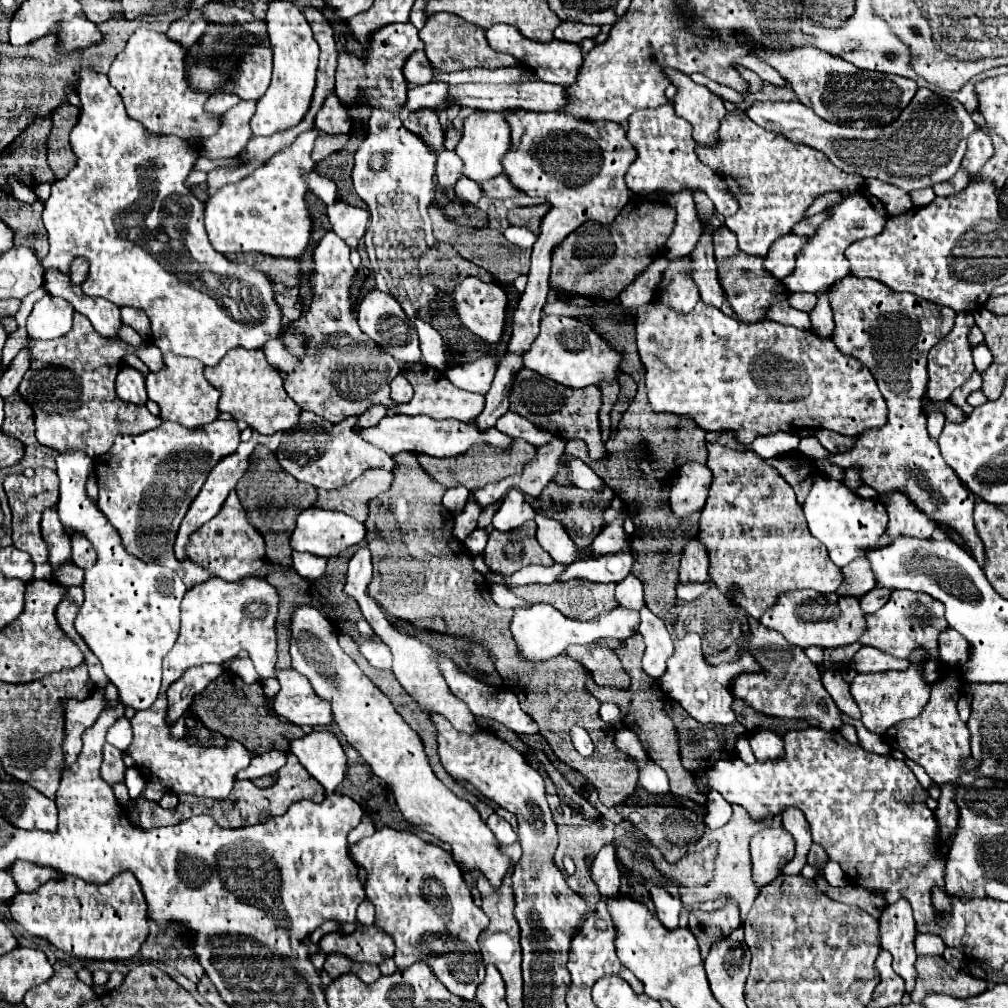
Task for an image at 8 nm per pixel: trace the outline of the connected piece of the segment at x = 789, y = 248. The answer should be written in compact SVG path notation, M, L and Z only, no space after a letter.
M786 234L778 238L764 256L764 270L772 274L776 280L784 280L794 270L794 258L804 244L806 236Z

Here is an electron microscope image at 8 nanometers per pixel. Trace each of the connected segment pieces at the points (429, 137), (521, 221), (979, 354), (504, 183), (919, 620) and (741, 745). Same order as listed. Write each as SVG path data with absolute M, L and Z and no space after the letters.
M432 108L430 110L420 110L420 112L414 112L414 114L408 114L408 118L404 120L404 126L412 134L420 136L432 152L440 152L442 150L444 130L440 128L438 114Z
M540 204L540 206L524 206L524 208L512 208L508 212L508 222L512 226L526 226L534 234L540 232L540 222L550 210L550 204Z
M986 344L972 346L972 356L974 366L976 366L978 372L984 372L990 366L990 362L992 362L992 354L990 354L990 350L988 350Z
M504 174L490 178L486 182L480 182L480 188L490 198L510 198L510 196L520 194L520 190L514 190L514 186L510 186L510 180Z
M894 590L886 606L866 616L866 634L860 638L860 642L864 646L874 646L894 658L908 658L910 652L918 646L922 646L930 656L938 658L938 636L948 628L942 614L944 606L938 600L922 592Z
M740 736L740 738L738 738L738 742L736 742L736 752L738 752L738 758L744 760L746 764L754 764L754 762L756 762L756 758L754 758L754 754L752 754L752 750L750 750L750 744L748 744L748 736Z

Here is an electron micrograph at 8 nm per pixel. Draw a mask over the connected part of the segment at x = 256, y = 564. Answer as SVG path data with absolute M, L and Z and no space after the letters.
M230 494L226 500L226 506L222 506L220 514L206 522L194 538L190 538L190 546L186 550L190 554L190 560L212 574L220 576L222 580L240 580L242 576L252 576L258 572L264 562L266 562L266 548L264 548L264 538L258 534L258 530L252 528L252 524L246 518L244 508L240 506L240 500L236 494Z

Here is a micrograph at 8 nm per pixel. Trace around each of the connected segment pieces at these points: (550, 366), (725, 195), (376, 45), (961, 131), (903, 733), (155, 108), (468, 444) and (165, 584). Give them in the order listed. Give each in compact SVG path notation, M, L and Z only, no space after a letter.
M544 316L534 346L524 354L524 368L570 388L586 388L600 380L614 380L618 376L618 362L620 354L606 340L590 326L568 316Z
M672 104L658 106L654 110L638 110L628 118L628 132L626 138L636 148L636 160L628 168L624 180L626 186L634 194L652 194L656 190L666 190L668 194L678 192L682 186L702 188L708 198L714 202L718 216L726 218L736 214L738 200L730 190L726 190L726 182L710 170L706 164L702 164L696 156L696 142L692 138L690 124L674 114Z
M406 22L406 24L392 24L384 26L384 30L378 30L374 38L370 40L370 46L366 48L366 58L360 60L350 54L338 56L338 68L336 68L336 96L344 104L356 104L364 102L372 108L384 108L390 112L402 112L402 102L406 102L406 78L402 74L402 66L410 52L424 50L422 40L418 38L418 30Z
M920 88L892 124L868 126L864 130L822 120L800 102L754 102L748 116L756 124L764 124L766 130L786 134L786 138L794 138L794 142L822 150L828 160L844 172L878 178L906 192L922 190L954 176L964 158L966 140L972 130L976 130L974 120L960 102L942 98L930 88Z
M948 668L946 674L938 682L932 684L932 696L930 702L926 704L926 710L914 720L900 722L898 726L892 726L882 740L890 744L894 750L904 752L910 760L920 764L926 774L936 782L936 784L946 784L946 782L956 782L962 776L962 758L968 758L970 754L970 731L967 723L960 720L956 702L962 692L962 680L958 670Z
M138 28L126 48L116 56L110 66L110 84L120 92L128 118L140 122L152 136L174 134L200 150L204 140L214 136L220 128L220 116L204 110L204 102L210 94L192 90L186 78L188 50L182 44L170 40L166 34Z
M394 414L386 416L380 420L378 426L370 430L360 430L358 436L384 452L396 456L402 452L412 452L412 454L428 454L436 458L454 458L466 454L472 446L476 444L488 444L492 448L508 450L512 446L510 436L502 434L496 428L488 428L486 432L480 432L474 422L458 422L458 420L434 420L430 416L404 416L404 414Z
M68 448L58 452L56 466L60 478L60 520L74 532L82 532L98 552L98 562L94 568L86 570L82 586L86 602L82 612L78 612L76 630L102 662L106 676L118 690L120 704L146 710L154 704L160 690L162 660L178 638L180 602L186 594L186 586L174 570L138 562L138 558L126 554L108 518L100 514L96 502L86 498L84 486L92 470L92 458L84 450Z

